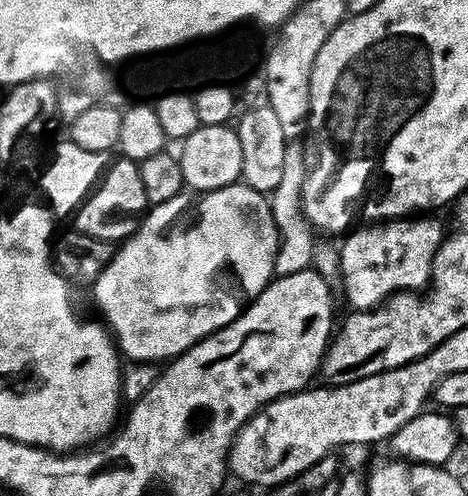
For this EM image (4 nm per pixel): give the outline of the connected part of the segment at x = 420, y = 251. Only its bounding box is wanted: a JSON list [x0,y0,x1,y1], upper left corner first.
[338,216,446,310]

